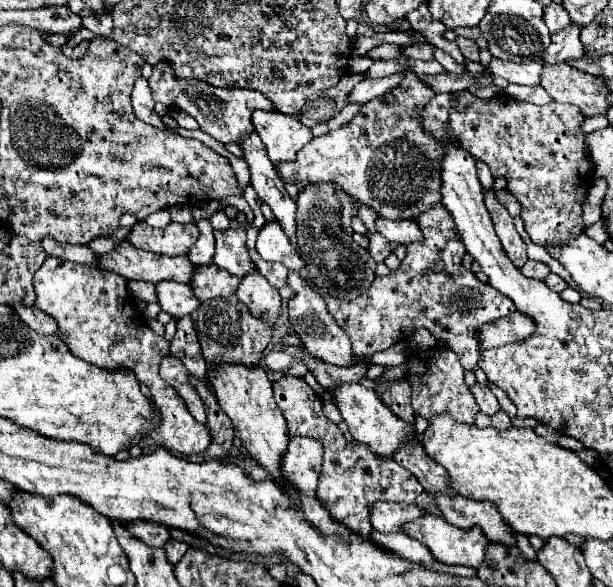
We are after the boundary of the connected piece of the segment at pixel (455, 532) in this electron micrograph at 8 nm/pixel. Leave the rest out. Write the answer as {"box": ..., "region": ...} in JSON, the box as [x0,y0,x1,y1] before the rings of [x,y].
{"box":[404,514,490,568],"region":[[[426,514],[414,522],[408,522],[408,526],[404,526],[404,532],[408,536],[420,540],[424,546],[428,546],[430,552],[434,554],[434,558],[444,564],[464,564],[470,568],[480,568],[480,564],[484,562],[484,554],[490,546],[490,540],[478,526],[474,526],[470,530],[462,530],[458,526],[444,522],[444,518],[434,516],[434,514]]]}

